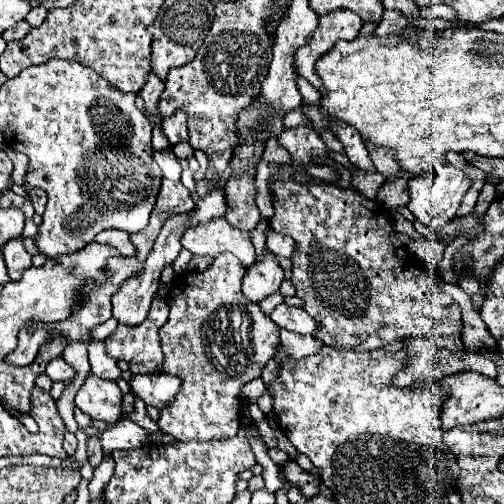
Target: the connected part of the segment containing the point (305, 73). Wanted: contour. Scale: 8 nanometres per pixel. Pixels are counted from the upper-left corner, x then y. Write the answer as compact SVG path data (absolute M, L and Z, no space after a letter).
M349 10L329 12L319 16L317 28L309 34L309 40L297 50L297 72L321 90L321 80L315 74L315 60L335 46L337 40L353 40L363 22Z

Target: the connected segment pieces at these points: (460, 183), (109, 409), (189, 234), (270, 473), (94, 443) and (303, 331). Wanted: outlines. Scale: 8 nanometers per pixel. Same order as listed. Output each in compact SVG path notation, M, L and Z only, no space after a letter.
M443 162L439 168L433 170L433 174L417 176L417 178L409 180L409 198L411 200L409 200L407 208L425 226L441 228L455 218L455 212L457 212L463 196L469 192L471 186L473 186L473 180L463 170L451 166L449 162Z
M89 374L75 396L75 406L95 420L115 424L121 418L121 396L115 380L101 380Z
M217 218L187 230L181 238L181 244L193 256L217 258L219 254L229 252L235 254L245 268L249 268L255 262L255 248L251 244L249 232L231 228L231 224L227 224L225 218Z
M265 456L265 460L263 460L263 480L265 480L265 488L267 490L279 490L281 486L283 486L283 478L281 478L281 470L279 470L279 466L269 458L269 456Z
M93 436L93 440L87 442L87 456L89 456L89 462L93 468L101 464L103 450L101 450L101 438L99 436Z
M287 304L275 306L275 310L271 312L271 320L279 328L285 328L285 330L301 334L301 336L313 334L317 330L317 322L303 308L295 308L295 306L287 306Z

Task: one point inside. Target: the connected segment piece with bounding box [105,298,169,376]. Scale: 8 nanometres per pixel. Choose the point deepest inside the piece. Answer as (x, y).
(139, 347)

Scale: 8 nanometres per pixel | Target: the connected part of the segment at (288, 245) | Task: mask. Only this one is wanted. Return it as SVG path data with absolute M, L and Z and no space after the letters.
M269 230L267 232L267 248L277 256L291 258L293 252L295 252L295 242L285 234L277 234L277 232Z

